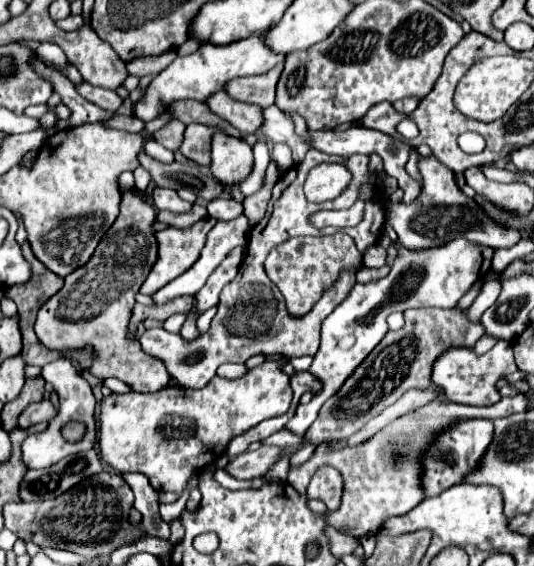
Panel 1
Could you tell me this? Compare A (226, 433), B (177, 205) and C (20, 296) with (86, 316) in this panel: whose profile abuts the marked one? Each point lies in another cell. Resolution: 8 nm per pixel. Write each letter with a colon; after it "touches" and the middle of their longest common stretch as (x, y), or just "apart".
A: touches (149, 392)
B: touches (153, 205)
C: touches (53, 294)

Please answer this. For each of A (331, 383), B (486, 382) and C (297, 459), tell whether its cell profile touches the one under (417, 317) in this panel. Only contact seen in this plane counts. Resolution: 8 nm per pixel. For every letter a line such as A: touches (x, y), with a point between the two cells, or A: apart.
A: touches (342, 383)
B: touches (442, 353)
C: touches (309, 443)

